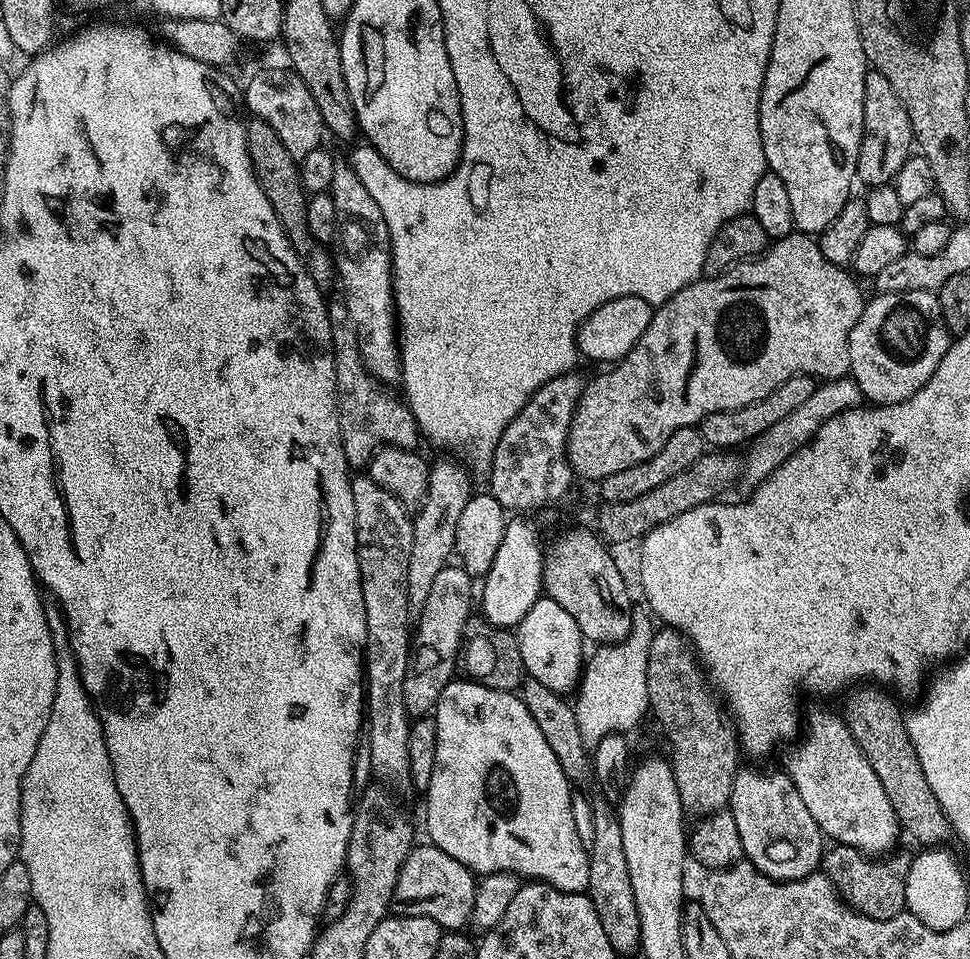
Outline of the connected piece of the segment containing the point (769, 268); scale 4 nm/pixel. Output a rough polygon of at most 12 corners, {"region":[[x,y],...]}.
{"region":[[792,231],[589,379],[577,477],[850,372],[857,277]]}

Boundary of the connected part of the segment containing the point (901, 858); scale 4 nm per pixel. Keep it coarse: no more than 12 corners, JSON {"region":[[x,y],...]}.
{"region":[[829,847],[822,872],[866,918],[906,908],[909,853]]}

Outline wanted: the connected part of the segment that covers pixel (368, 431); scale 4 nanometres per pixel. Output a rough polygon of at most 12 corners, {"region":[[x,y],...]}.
{"region":[[333,323],[342,450],[360,470],[418,436],[407,403],[364,365]]}

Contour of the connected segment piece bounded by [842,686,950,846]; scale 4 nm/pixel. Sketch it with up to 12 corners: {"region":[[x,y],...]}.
{"region":[[853,687],[846,726],[901,829],[943,845],[950,825],[883,687]]}

